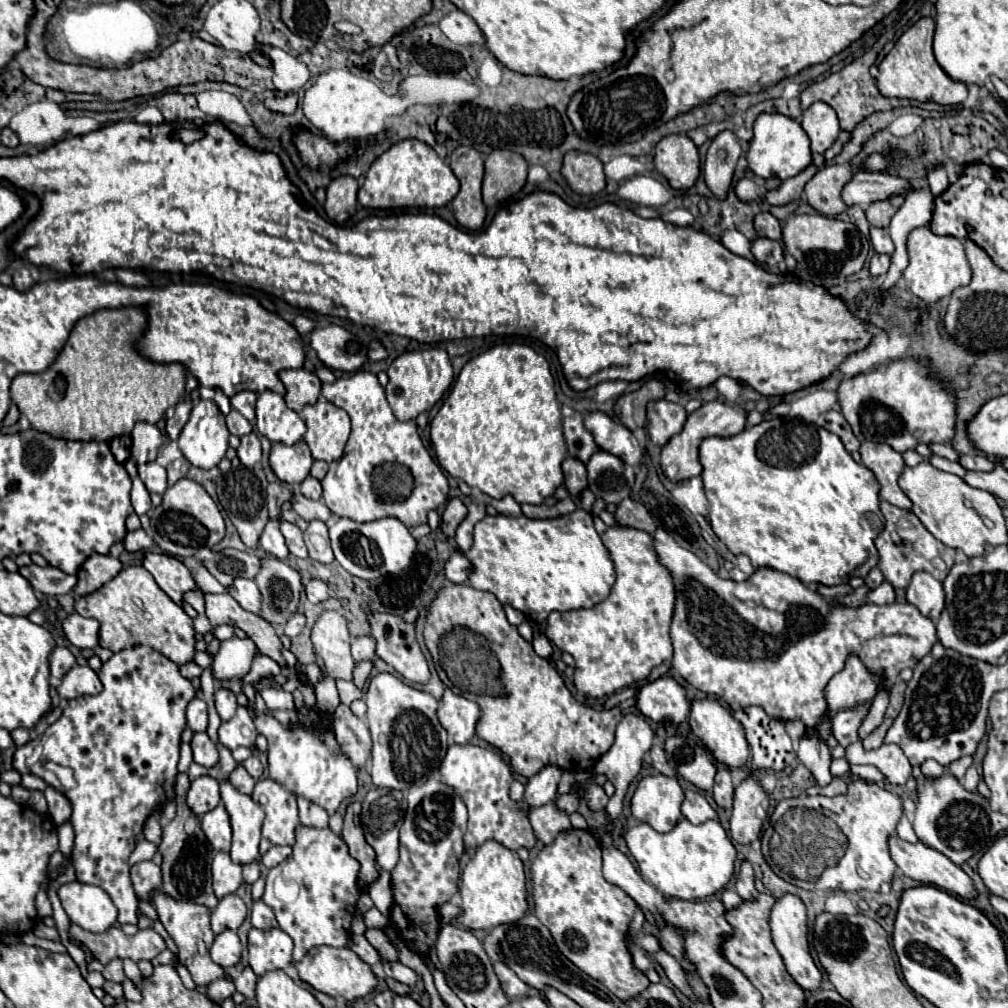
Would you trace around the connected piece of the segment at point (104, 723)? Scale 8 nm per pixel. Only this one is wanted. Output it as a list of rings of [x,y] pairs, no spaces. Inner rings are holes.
[[[147,646],[125,648],[117,652],[97,674],[103,684],[103,692],[97,696],[79,696],[69,700],[61,718],[51,724],[43,736],[17,748],[13,766],[19,774],[39,772],[43,762],[49,760],[73,768],[77,786],[65,794],[73,804],[73,866],[77,880],[99,886],[109,894],[113,904],[119,908],[119,924],[137,924],[139,900],[131,890],[127,860],[135,848],[135,836],[143,830],[147,816],[155,808],[165,806],[175,798],[173,782],[179,762],[181,732],[187,728],[185,708],[195,698],[195,688],[179,674],[179,666],[175,666],[169,658],[163,658],[163,654],[155,654],[155,650]]]

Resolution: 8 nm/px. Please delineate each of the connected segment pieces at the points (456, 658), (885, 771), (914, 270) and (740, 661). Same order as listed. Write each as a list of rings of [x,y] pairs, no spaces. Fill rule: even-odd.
[[[453,584],[443,586],[431,604],[433,606],[427,610],[423,630],[427,648],[431,648],[433,652],[435,668],[439,670],[443,684],[455,694],[481,706],[477,736],[499,748],[509,758],[513,770],[527,778],[535,776],[547,764],[571,772],[583,772],[593,768],[595,762],[611,748],[615,740],[615,726],[621,720],[621,710],[611,708],[597,712],[589,706],[579,704],[565,688],[559,672],[545,658],[539,658],[533,646],[525,642],[519,636],[517,628],[507,622],[503,606],[493,594],[475,590],[469,584]]]
[[[855,742],[845,748],[845,758],[849,760],[849,764],[875,766],[889,784],[903,786],[911,776],[911,764],[903,750],[895,744],[887,744],[877,750],[865,750],[861,742]]]
[[[921,226],[915,228],[907,238],[907,250],[909,250],[909,266],[903,274],[907,288],[919,296],[923,302],[937,302],[945,296],[949,296],[955,288],[967,286],[971,280],[971,268],[963,250],[963,244],[955,236],[937,236],[931,232],[931,228]]]
[[[663,528],[655,530],[653,540],[659,562],[669,570],[677,592],[671,622],[671,640],[675,648],[673,668],[691,686],[721,698],[733,710],[761,706],[775,720],[801,720],[805,726],[815,728],[827,718],[823,690],[831,676],[843,670],[845,660],[851,654],[857,654],[865,668],[879,676],[881,690],[889,692],[899,678],[899,672],[913,668],[937,642],[937,630],[931,618],[923,616],[909,602],[893,602],[885,606],[867,602],[859,608],[843,604],[833,606],[831,600],[823,598],[817,590],[807,588],[797,578],[773,568],[757,568],[749,580],[731,582],[719,578],[693,552],[681,548]]]

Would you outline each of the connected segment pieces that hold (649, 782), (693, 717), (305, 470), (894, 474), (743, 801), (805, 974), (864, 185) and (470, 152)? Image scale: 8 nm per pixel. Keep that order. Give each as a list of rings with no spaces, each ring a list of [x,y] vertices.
[[[653,774],[639,782],[631,800],[631,812],[641,822],[653,826],[657,832],[669,832],[683,818],[683,798],[685,794],[677,778]]]
[[[695,700],[691,704],[689,724],[691,724],[691,730],[703,740],[703,744],[709,748],[709,752],[715,756],[717,762],[723,762],[729,768],[739,768],[739,766],[747,764],[747,758],[751,752],[749,752],[749,744],[745,740],[745,730],[731,716],[731,712],[725,710],[721,704],[717,704],[715,700]]]
[[[303,440],[297,442],[295,446],[273,444],[269,464],[281,482],[299,484],[309,476],[313,456],[311,456],[311,452]]]
[[[863,442],[859,454],[861,454],[861,462],[875,474],[877,482],[881,484],[879,496],[897,508],[909,510],[911,500],[903,494],[903,490],[897,484],[899,474],[905,468],[903,456],[891,450],[891,446],[877,442]]]
[[[747,778],[735,790],[731,814],[731,838],[739,844],[751,844],[759,838],[763,820],[769,810],[769,794],[755,778]]]
[[[783,894],[781,898],[777,898],[773,912],[771,912],[771,934],[773,934],[773,942],[779,950],[779,954],[785,960],[787,972],[795,978],[795,982],[803,988],[803,990],[813,990],[819,988],[821,984],[821,972],[817,970],[811,954],[809,954],[809,944],[807,944],[807,910],[805,904],[799,896],[795,894]]]
[[[857,172],[855,178],[843,188],[843,200],[853,204],[869,206],[879,200],[887,200],[891,196],[905,196],[913,190],[913,184],[907,178],[891,176],[891,174],[869,174],[869,172]]]
[[[457,146],[449,156],[449,166],[461,182],[459,194],[453,198],[455,220],[469,230],[479,230],[485,222],[485,204],[481,200],[483,156],[469,146]]]

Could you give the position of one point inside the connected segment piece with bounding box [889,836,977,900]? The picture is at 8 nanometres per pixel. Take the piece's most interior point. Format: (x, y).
(919, 862)

